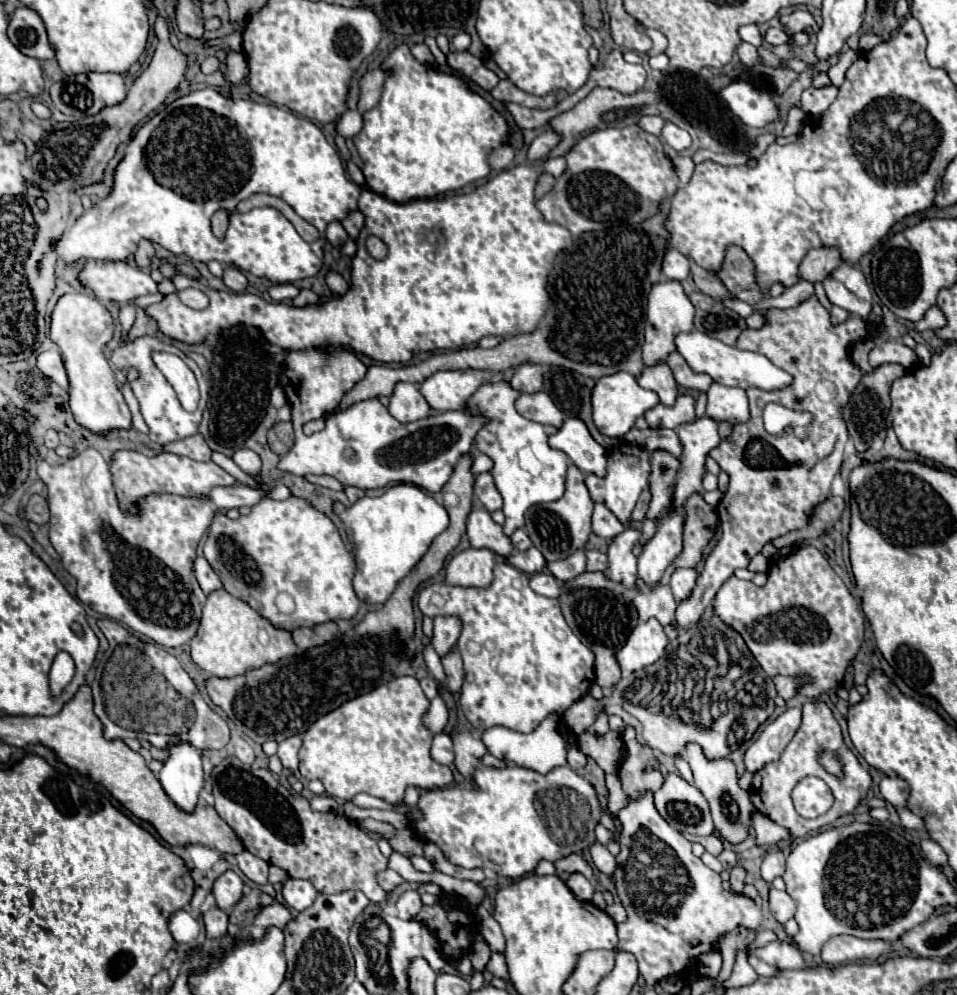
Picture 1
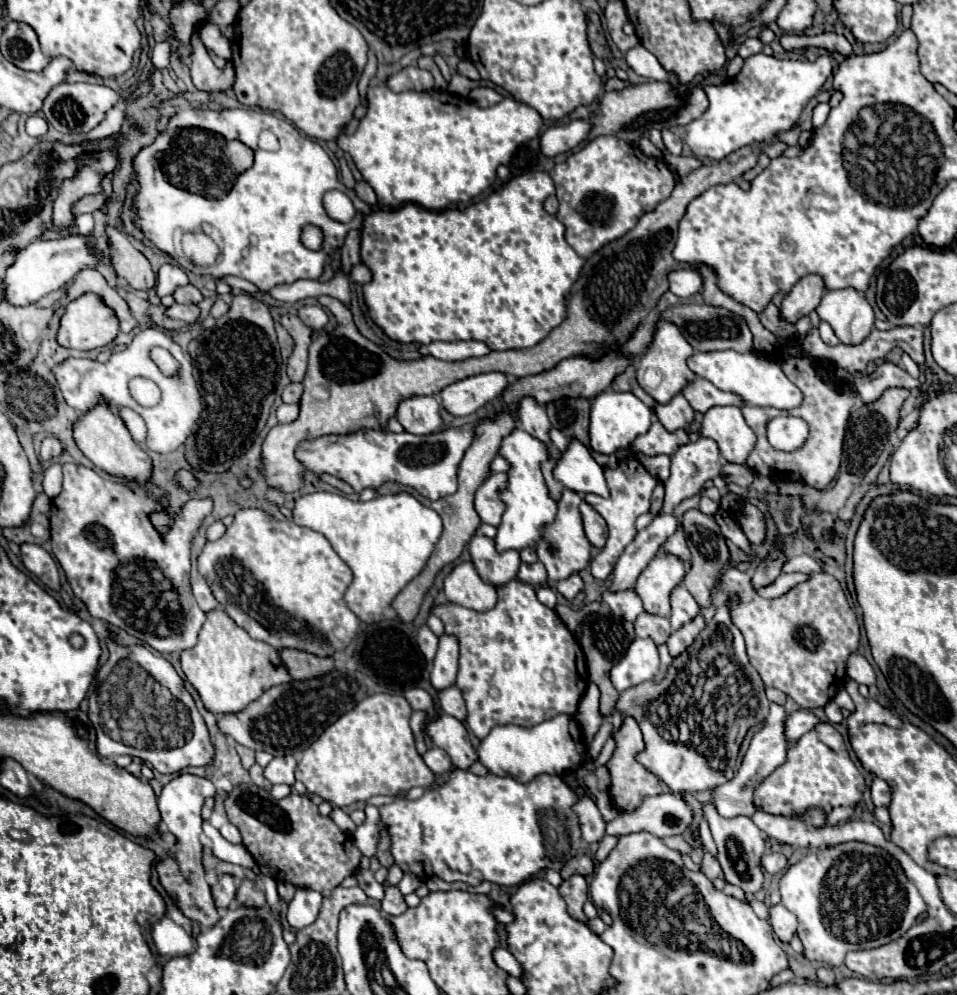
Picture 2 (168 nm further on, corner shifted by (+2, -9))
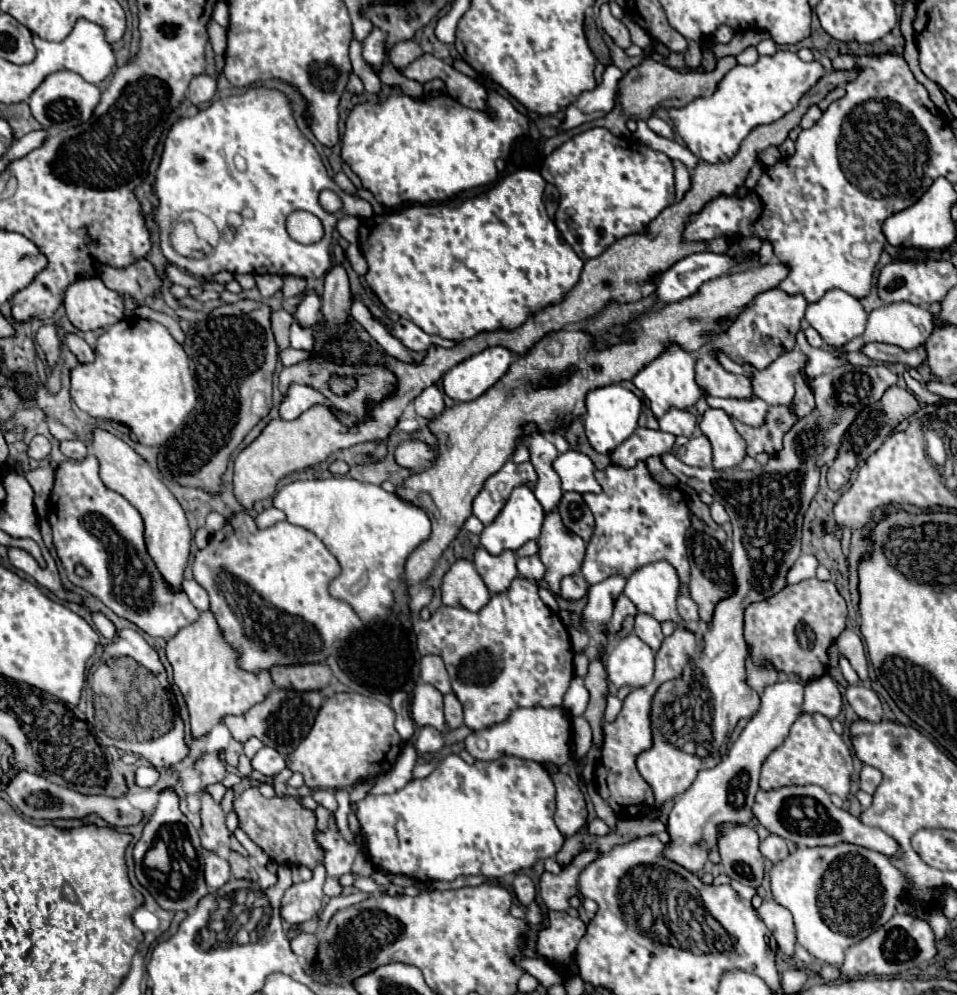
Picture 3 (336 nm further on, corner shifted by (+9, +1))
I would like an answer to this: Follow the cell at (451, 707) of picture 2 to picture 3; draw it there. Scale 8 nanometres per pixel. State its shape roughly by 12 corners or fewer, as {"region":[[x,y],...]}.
{"region":[[455,694],[445,696],[445,724],[463,726],[463,708]]}

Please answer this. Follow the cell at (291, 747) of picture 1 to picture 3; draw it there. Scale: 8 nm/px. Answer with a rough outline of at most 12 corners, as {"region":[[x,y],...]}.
{"region":[[273,748],[253,756],[253,770],[275,776],[285,768],[283,756]]}

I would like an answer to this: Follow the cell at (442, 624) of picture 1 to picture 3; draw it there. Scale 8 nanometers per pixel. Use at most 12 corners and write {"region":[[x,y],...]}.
{"region":[[439,656],[421,660],[421,680],[441,694],[451,692],[445,664]]}

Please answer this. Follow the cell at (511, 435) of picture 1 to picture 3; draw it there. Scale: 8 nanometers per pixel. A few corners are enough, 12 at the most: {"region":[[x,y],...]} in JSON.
{"region":[[527,486],[481,532],[497,556],[537,540],[545,512]]}

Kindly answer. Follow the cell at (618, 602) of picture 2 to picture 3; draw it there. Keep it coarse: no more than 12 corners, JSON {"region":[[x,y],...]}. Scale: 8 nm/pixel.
{"region":[[621,594],[615,602],[611,630],[617,634],[627,616],[637,614],[635,604]]}

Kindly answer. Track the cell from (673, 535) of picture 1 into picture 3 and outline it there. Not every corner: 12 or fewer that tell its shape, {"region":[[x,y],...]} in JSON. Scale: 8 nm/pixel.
{"region":[[669,562],[633,572],[623,594],[639,612],[691,628],[677,614]]}

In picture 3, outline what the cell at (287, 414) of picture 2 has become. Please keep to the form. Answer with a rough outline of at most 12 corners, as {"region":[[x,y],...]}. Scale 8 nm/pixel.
{"region":[[293,384],[281,402],[283,420],[295,420],[305,410],[327,404],[311,386]]}

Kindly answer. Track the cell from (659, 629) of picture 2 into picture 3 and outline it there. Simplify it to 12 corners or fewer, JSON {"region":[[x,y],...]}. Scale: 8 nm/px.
{"region":[[649,614],[635,616],[635,634],[659,650],[661,624]]}

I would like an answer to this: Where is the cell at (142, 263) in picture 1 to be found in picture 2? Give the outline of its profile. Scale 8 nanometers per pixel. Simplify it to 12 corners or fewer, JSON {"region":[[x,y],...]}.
{"region":[[106,226],[118,276],[136,290],[154,288],[148,258]]}

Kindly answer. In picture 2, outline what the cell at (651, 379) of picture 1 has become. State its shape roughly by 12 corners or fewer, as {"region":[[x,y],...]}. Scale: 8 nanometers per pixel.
{"region":[[682,394],[656,402],[654,414],[664,428],[686,428],[694,410]]}

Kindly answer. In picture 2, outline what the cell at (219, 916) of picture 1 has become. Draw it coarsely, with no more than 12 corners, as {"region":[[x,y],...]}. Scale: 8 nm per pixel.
{"region":[[180,774],[158,796],[176,836],[156,864],[166,892],[204,928],[220,914],[202,868],[200,808],[216,790]]}

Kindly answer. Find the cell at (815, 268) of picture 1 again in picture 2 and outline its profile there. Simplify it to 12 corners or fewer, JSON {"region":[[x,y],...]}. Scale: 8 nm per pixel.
{"region":[[804,276],[784,298],[780,314],[794,324],[818,308],[824,280]]}

